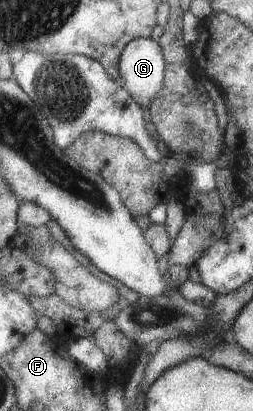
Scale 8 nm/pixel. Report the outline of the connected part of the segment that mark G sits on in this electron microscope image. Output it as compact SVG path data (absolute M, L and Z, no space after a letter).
M151 38L133 39L121 55L119 82L144 109L149 109L152 100L162 91L166 66L159 41Z

